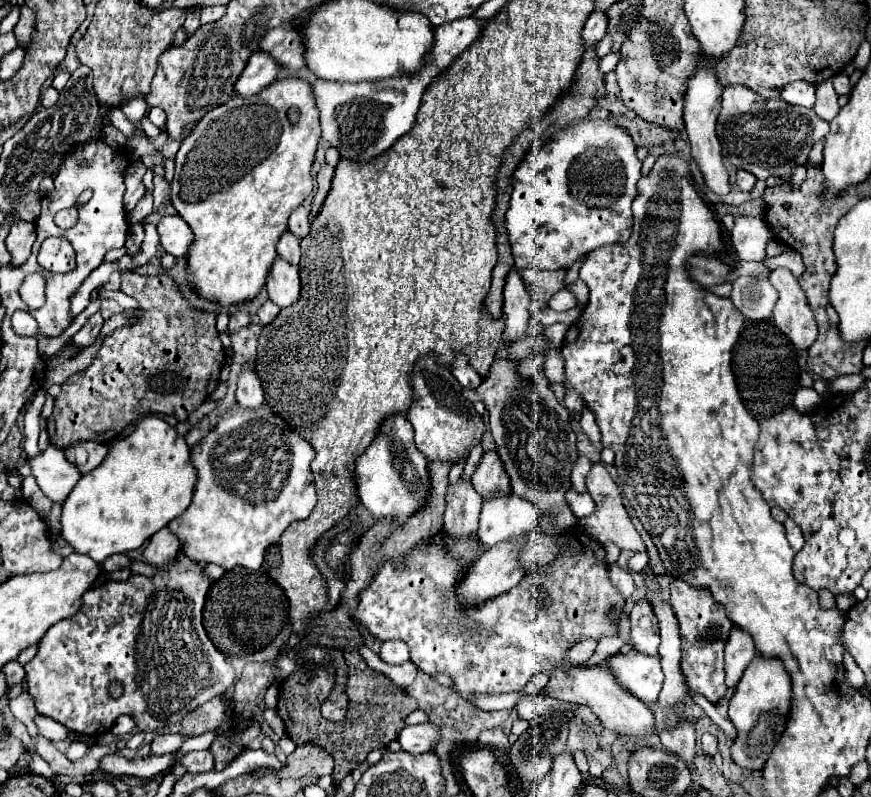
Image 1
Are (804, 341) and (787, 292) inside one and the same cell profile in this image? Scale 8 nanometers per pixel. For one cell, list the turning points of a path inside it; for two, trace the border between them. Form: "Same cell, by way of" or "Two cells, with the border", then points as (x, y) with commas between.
Same cell, by way of (796, 318)

